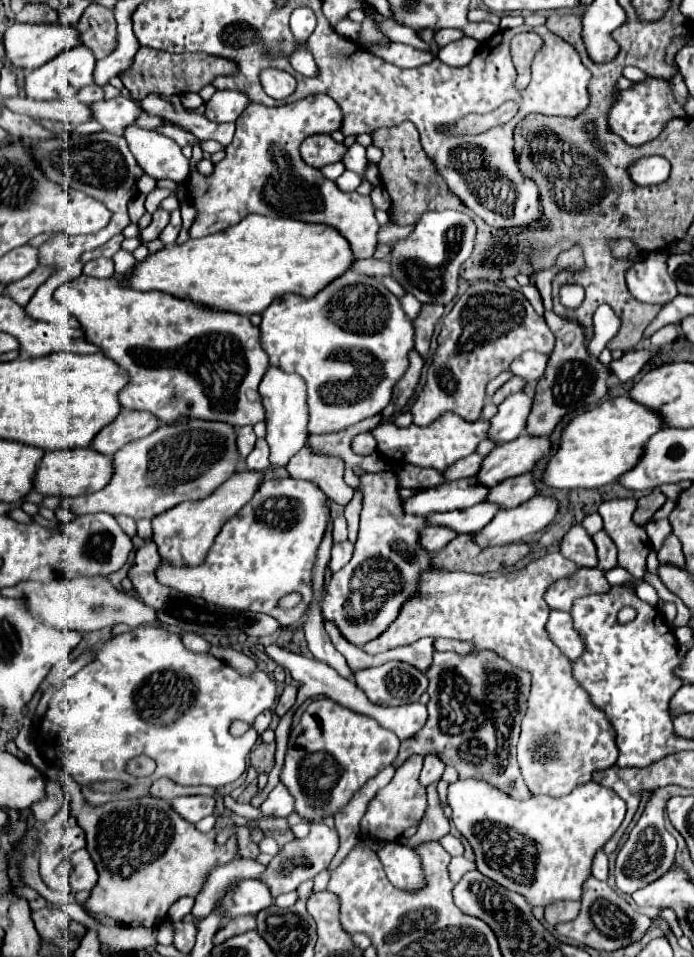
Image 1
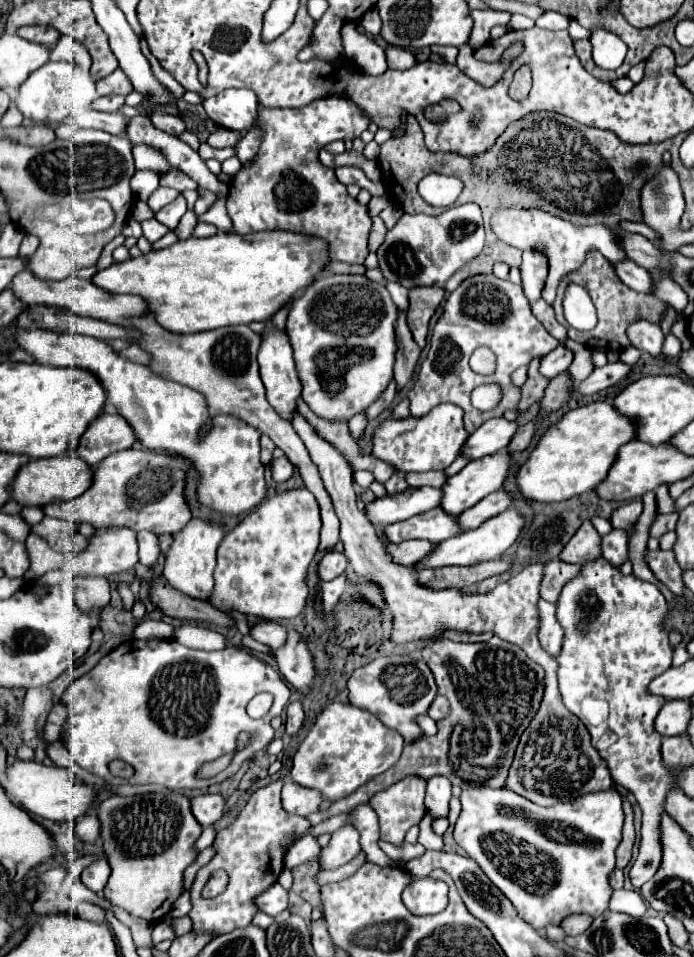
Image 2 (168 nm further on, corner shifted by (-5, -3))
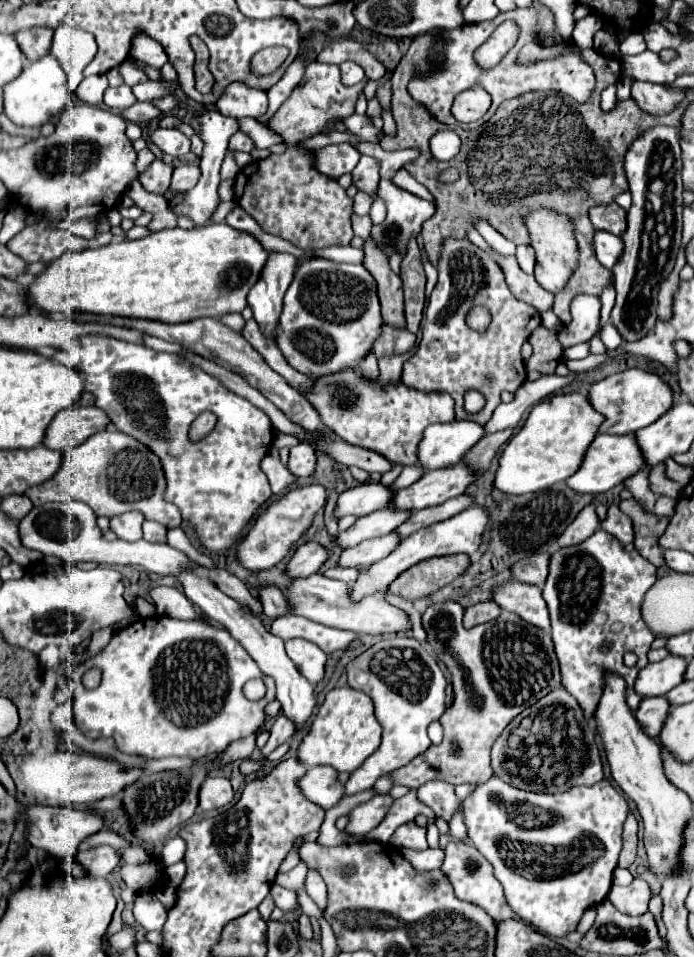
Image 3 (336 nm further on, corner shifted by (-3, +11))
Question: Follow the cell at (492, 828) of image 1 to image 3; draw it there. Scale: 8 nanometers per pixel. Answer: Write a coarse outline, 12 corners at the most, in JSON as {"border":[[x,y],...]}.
{"border":[[492,776],[468,840],[550,938],[608,896],[626,800]]}

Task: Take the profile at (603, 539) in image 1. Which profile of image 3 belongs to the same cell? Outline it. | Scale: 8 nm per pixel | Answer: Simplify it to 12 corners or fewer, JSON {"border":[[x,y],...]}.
{"border":[[618,506],[608,508],[602,528],[622,544],[634,540],[632,520]]}

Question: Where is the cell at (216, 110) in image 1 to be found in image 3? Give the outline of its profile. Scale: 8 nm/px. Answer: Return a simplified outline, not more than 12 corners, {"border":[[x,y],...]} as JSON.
{"border":[[230,84],[216,106],[224,116],[260,118],[264,90]]}

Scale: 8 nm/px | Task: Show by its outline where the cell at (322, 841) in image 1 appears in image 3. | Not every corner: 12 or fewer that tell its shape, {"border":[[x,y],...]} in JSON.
{"border":[[372,796],[350,812],[346,830],[366,836],[392,808],[392,796]]}

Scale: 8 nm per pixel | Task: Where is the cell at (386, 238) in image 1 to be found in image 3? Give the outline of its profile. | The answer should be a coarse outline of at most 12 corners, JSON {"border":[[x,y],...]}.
{"border":[[352,214],[354,234],[370,236],[370,216]]}

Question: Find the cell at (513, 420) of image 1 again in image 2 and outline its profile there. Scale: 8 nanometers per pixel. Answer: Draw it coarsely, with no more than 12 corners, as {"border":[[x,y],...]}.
{"border":[[504,416],[470,434],[462,454],[476,458],[506,450],[518,422]]}

